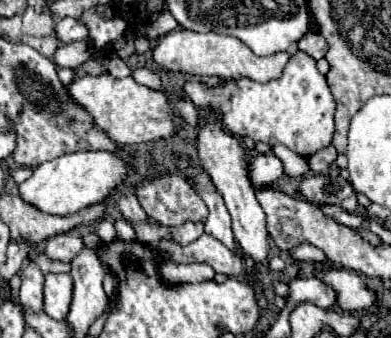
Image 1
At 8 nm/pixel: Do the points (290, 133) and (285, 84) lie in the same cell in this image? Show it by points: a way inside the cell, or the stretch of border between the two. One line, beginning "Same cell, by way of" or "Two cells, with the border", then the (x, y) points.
Same cell, by way of (286, 117)

